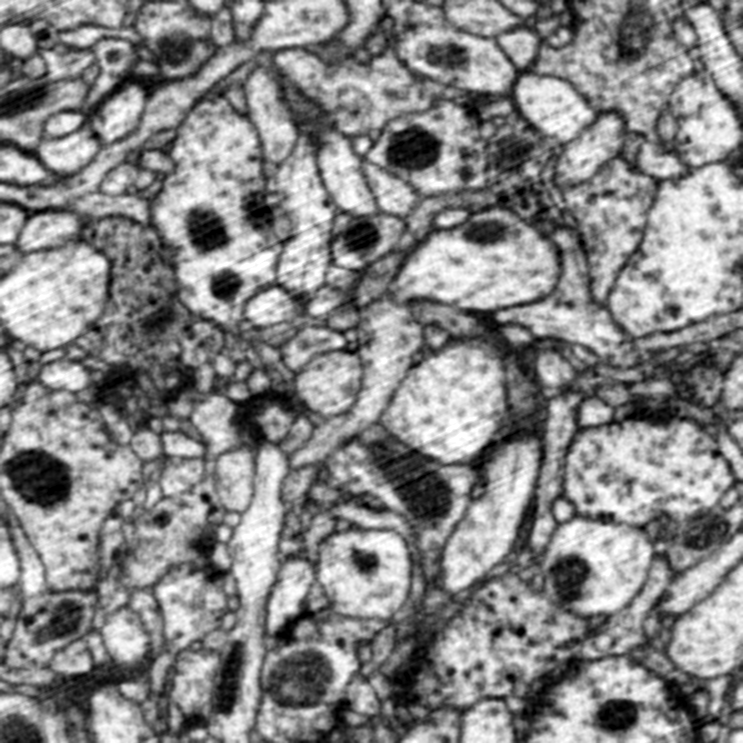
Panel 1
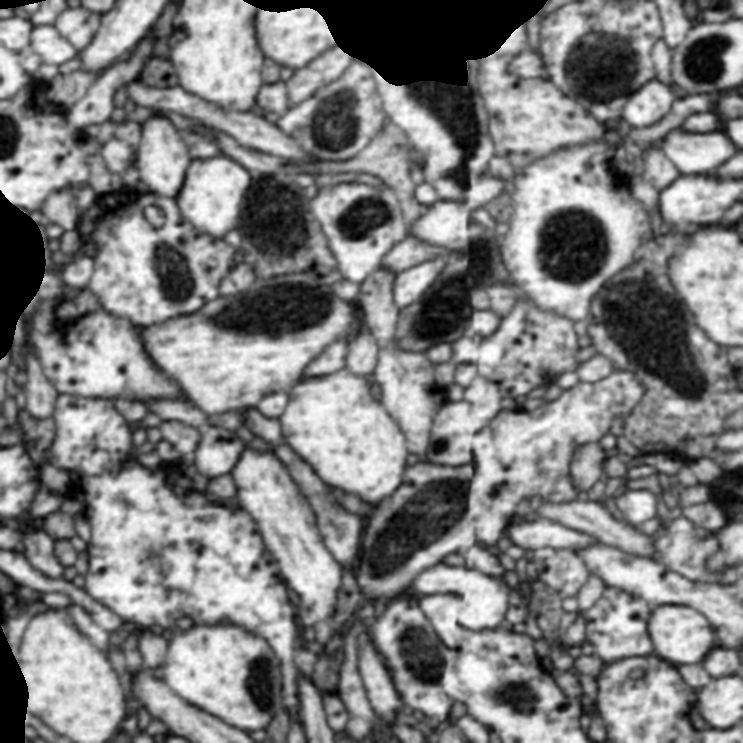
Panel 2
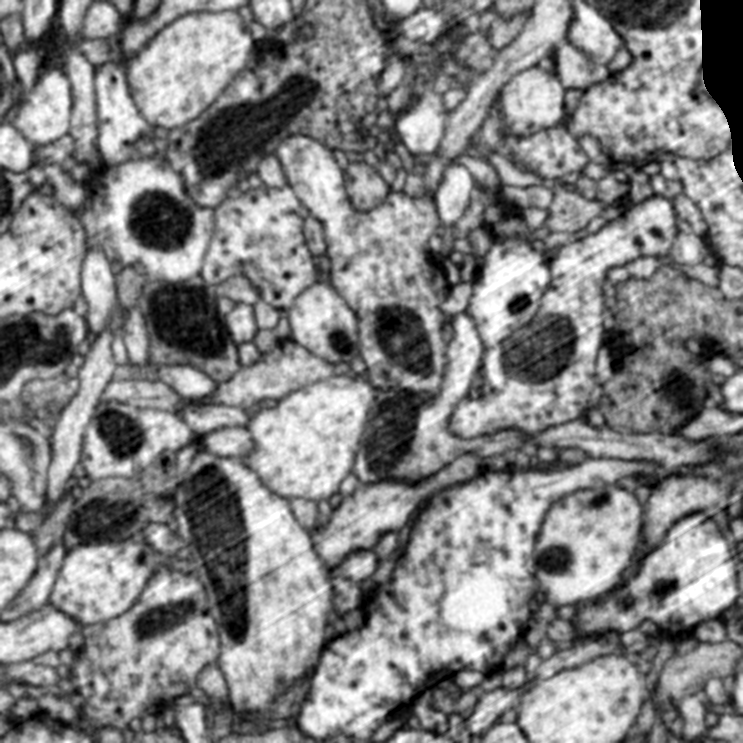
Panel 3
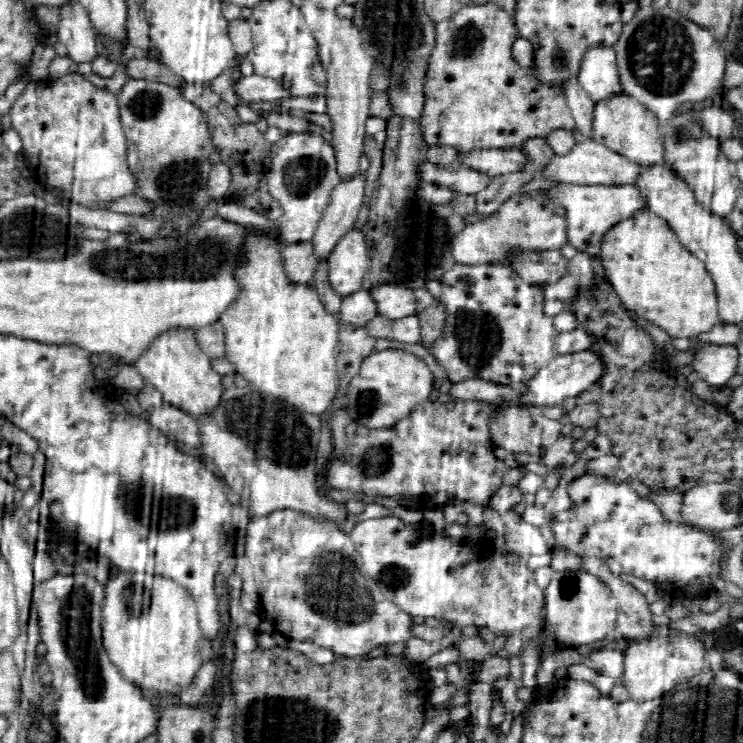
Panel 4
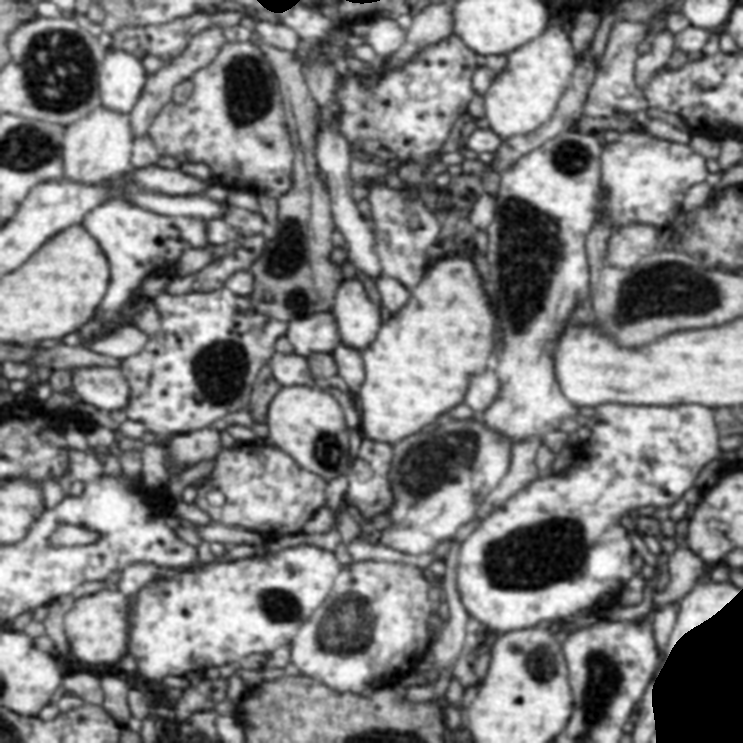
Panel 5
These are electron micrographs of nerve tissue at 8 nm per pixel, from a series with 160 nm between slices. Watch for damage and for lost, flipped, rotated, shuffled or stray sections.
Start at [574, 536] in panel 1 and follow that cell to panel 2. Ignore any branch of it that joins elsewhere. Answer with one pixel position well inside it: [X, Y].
[231, 672]

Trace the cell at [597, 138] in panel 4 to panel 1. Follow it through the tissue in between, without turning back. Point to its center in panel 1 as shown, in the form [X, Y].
[63, 157]

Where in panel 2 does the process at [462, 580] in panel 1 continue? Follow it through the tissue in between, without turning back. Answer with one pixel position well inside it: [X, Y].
[265, 490]

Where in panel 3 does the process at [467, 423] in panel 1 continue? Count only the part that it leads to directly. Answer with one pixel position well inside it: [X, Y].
[303, 447]

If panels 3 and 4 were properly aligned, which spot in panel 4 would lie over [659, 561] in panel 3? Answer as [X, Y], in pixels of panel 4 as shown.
[119, 687]

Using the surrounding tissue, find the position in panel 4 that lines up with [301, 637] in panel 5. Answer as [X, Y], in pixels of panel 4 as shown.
[379, 601]

